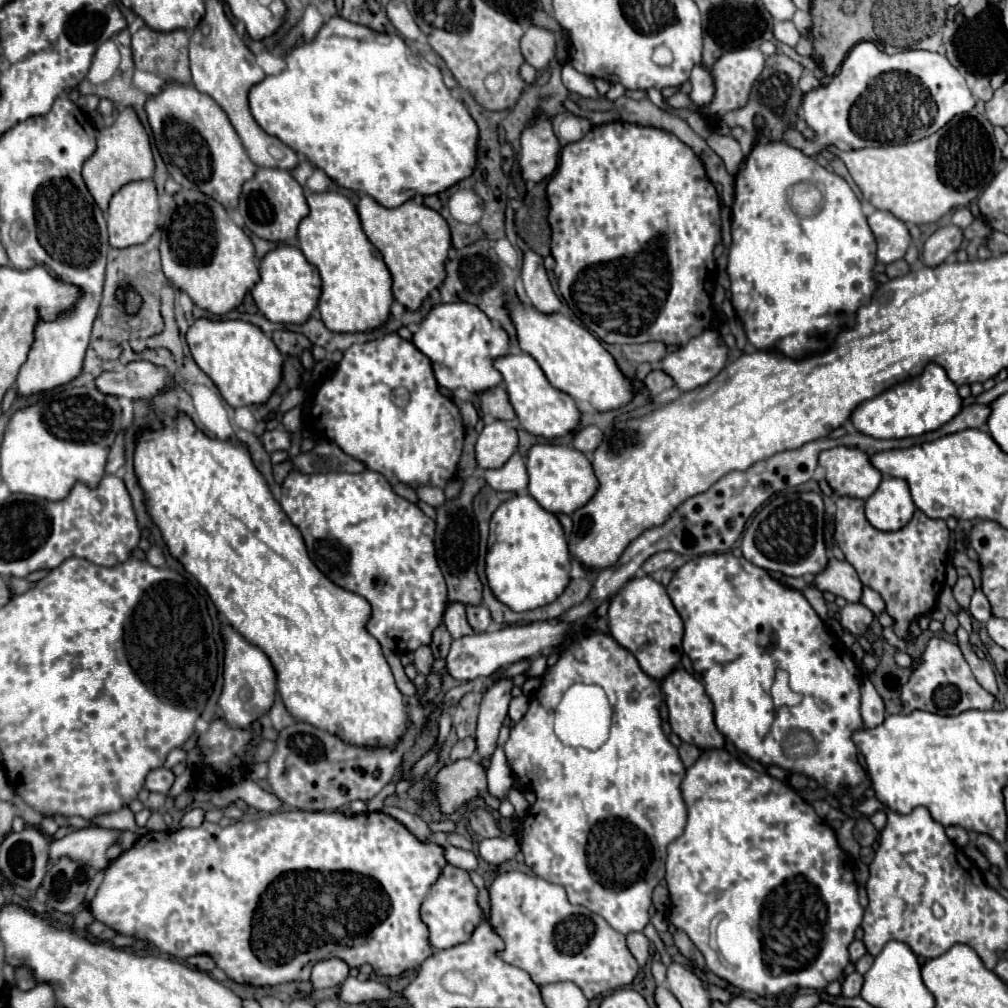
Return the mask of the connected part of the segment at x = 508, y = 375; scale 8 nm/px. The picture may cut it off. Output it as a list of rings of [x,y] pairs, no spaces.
[[[526,353],[502,355],[502,357],[494,359],[494,367],[500,371],[500,375],[504,379],[506,393],[508,393],[508,399],[510,399],[514,411],[516,411],[518,423],[528,433],[546,437],[546,439],[554,439],[554,437],[562,437],[562,435],[570,433],[578,425],[580,411],[576,409],[572,397],[548,383],[546,375],[542,373],[542,369],[534,361],[534,357],[530,357]]]

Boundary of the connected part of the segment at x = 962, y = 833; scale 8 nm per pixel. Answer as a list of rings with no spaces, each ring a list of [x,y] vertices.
[[[952,825],[952,827],[946,827],[946,835],[958,845],[958,847],[964,847],[964,845],[968,845],[968,841],[970,841],[970,835],[968,835],[968,831],[966,829],[962,829],[962,827],[956,827],[956,825]]]

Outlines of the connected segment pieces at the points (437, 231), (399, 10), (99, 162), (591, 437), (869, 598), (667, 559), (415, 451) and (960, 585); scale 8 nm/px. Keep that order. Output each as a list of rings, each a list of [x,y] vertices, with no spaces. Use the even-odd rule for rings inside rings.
[[[368,195],[360,197],[358,215],[364,233],[382,253],[382,259],[392,273],[392,291],[396,301],[400,301],[406,309],[418,309],[422,299],[444,279],[444,261],[450,249],[448,223],[438,211],[418,205],[412,199],[400,207],[386,209]]]
[[[390,1],[388,7],[388,17],[392,21],[392,25],[398,29],[398,33],[402,33],[406,39],[418,39],[420,37],[420,27],[416,25],[416,21],[412,19],[406,3],[402,1]]]
[[[130,107],[122,109],[122,113],[116,117],[116,121],[110,127],[104,127],[98,133],[98,147],[90,159],[86,159],[82,167],[82,177],[84,183],[98,203],[102,211],[108,209],[110,197],[126,183],[130,181],[140,181],[140,179],[150,179],[154,171],[154,159],[152,159],[152,149],[150,149],[150,139],[140,125],[138,117]]]
[[[588,425],[588,427],[582,427],[574,433],[572,447],[582,451],[582,453],[592,453],[594,447],[598,447],[600,441],[602,441],[602,431],[594,425]]]
[[[864,587],[862,589],[862,597],[860,597],[860,603],[862,605],[866,605],[874,615],[878,615],[880,611],[884,611],[884,603],[882,603],[882,597],[874,591],[874,589],[870,589],[870,587]]]
[[[662,551],[662,553],[652,555],[652,557],[642,565],[642,569],[644,569],[646,575],[652,575],[652,573],[656,573],[656,571],[660,571],[660,569],[670,567],[674,559],[676,559],[676,553],[674,553],[674,551]]]
[[[388,333],[382,339],[374,339],[374,341],[368,341],[368,343],[362,343],[362,345],[352,345],[350,349],[346,349],[344,351],[344,357],[338,363],[338,367],[334,369],[334,373],[330,373],[318,385],[318,389],[314,393],[314,401],[312,401],[312,415],[316,419],[318,431],[324,433],[324,437],[328,437],[330,441],[334,441],[342,451],[346,451],[354,459],[366,463],[368,469],[382,473],[392,485],[394,483],[416,483],[416,485],[432,485],[432,487],[444,489],[446,481],[452,479],[454,473],[456,473],[456,465],[458,465],[458,459],[462,455],[462,445],[464,445],[464,427],[462,427],[460,407],[456,405],[454,399],[450,399],[450,397],[446,397],[446,395],[440,393],[440,387],[438,387],[438,383],[434,379],[430,361],[410,341],[402,339],[398,333]]]
[[[960,577],[958,583],[956,583],[956,587],[954,587],[954,597],[956,597],[956,601],[960,603],[962,609],[968,609],[972,593],[974,593],[974,583],[972,583],[972,579],[970,579],[970,577]]]

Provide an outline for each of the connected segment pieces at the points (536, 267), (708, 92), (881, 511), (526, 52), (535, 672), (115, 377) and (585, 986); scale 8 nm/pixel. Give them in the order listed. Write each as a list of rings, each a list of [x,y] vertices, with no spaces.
[[[528,249],[524,253],[524,263],[522,263],[522,281],[524,281],[524,289],[532,301],[532,305],[542,311],[542,313],[554,313],[560,311],[562,303],[556,297],[556,293],[552,291],[552,285],[548,281],[542,257]]]
[[[702,65],[694,67],[692,75],[690,75],[690,83],[692,83],[692,90],[690,92],[690,99],[696,103],[698,107],[704,107],[712,100],[714,96],[714,85],[710,79],[710,73],[706,69],[702,69]]]
[[[882,479],[880,487],[866,499],[866,519],[880,531],[898,531],[910,521],[914,511],[916,505],[902,479]]]
[[[528,27],[522,41],[522,55],[534,69],[544,69],[556,57],[556,37],[542,27]]]
[[[538,655],[534,661],[532,661],[532,665],[530,665],[530,669],[524,673],[528,679],[534,679],[534,677],[540,677],[542,673],[544,673],[544,669],[546,669],[546,657],[544,655]]]
[[[134,361],[118,371],[104,371],[94,379],[96,387],[114,397],[128,397],[128,399],[150,399],[158,391],[166,389],[170,379],[158,371],[156,365],[148,361]]]
[[[508,871],[490,885],[488,923],[504,941],[500,959],[522,967],[536,985],[572,981],[588,999],[628,987],[638,973],[638,963],[626,947],[626,937],[614,931],[600,915],[586,907],[570,905],[564,887],[546,883],[536,875]]]

